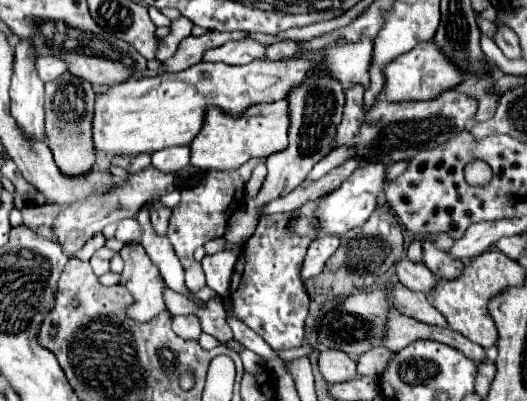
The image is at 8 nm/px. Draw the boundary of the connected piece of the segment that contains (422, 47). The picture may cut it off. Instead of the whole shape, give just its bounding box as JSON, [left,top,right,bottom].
[381,41,463,101]

